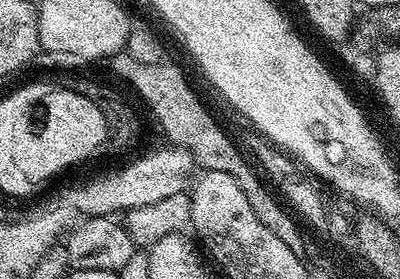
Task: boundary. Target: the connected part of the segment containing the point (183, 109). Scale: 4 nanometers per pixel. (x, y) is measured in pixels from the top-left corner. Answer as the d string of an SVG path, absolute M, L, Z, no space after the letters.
M127 52L113 54L110 65L122 81L129 82L136 89L137 96L148 105L149 112L156 117L157 124L164 129L173 147L188 150L199 165L201 162L204 170L230 172L240 186L248 186L248 190L252 190L252 198L264 198L264 194L260 194L261 186L256 186L261 175L254 169L253 163L240 154L235 141L231 137L228 139L227 132L212 119L211 112L204 107L203 100L196 95L195 88L178 67L164 62L138 64L138 60L131 58Z

